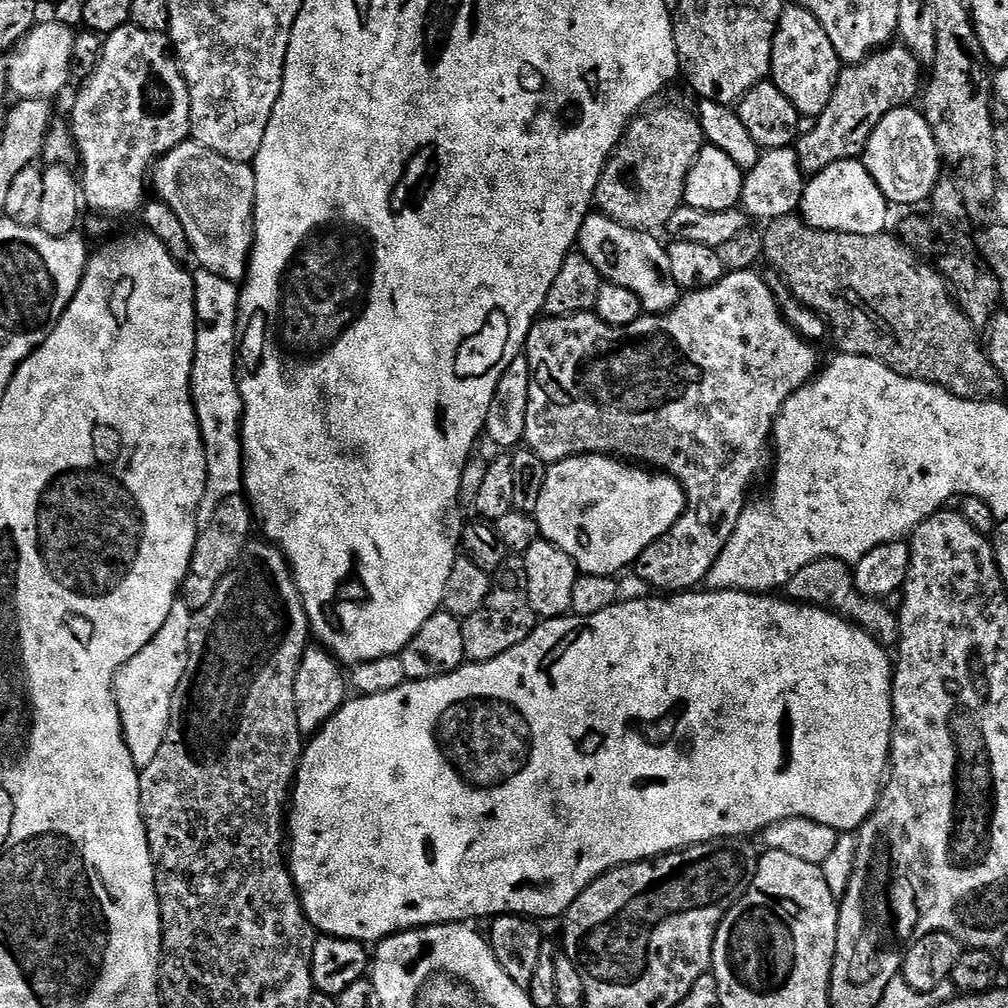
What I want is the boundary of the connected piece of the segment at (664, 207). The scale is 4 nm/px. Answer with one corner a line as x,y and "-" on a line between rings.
655,108
637,116
628,126
630,138
620,139
632,162
616,166
620,170
638,170
638,176
616,176
616,170
607,164
598,189
601,213
641,230
663,229
684,204
686,177
706,143
704,125
693,113
691,116
684,108

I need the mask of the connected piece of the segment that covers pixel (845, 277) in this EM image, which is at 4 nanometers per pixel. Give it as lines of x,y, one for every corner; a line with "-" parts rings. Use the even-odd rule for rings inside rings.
799,215
782,217
771,221
767,225
764,232
764,260
767,263
772,263
782,275
788,279
788,284
792,287
792,292
805,304
808,308
813,308
816,312
821,312
826,319
832,323
832,332
836,335
836,344
841,353
850,356
869,356
875,360
883,360
889,368
900,372
904,376
912,376
916,380
929,380
931,384
940,384
944,388
949,388
950,391
963,397
964,400
981,399
980,392
980,356
982,360
982,352
976,348
932,348
935,344
944,344
947,340
952,340
956,336
956,320
961,319
959,308
956,307
956,301
950,295
948,281
940,275
935,267
932,268
924,260
919,260
913,249
899,235
893,234
888,236
887,231
879,232
878,234
846,234
845,232
831,232
830,230
820,230
814,226
805,223
-
920,284
929,284
936,293
933,296
927,296
926,293
920,292

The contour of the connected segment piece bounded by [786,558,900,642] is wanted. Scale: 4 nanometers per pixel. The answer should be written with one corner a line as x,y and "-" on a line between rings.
822,558
818,562
810,562
810,566
802,566
798,574
794,574
787,582
786,592
791,599
797,602
827,606
845,618
851,618
855,623
871,636
881,641
892,642
900,639
900,618
895,611
887,608
887,603
876,598
863,596
854,590
854,572
849,561

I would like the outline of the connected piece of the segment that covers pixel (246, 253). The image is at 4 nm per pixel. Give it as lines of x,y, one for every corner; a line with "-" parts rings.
195,138
183,140
178,146
171,148
161,156
154,166
154,180
160,192
176,192
180,199
179,207
192,219
191,227
200,231
204,239
203,267
216,272
227,280
243,281
248,275
248,265
254,243
254,221
256,219
256,173
253,165
248,162
232,160
229,156
218,154
210,146

